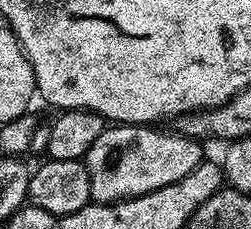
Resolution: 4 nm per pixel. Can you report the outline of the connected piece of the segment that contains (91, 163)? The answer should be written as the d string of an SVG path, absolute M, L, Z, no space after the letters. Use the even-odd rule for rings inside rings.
M116 124L105 127L98 138L94 138L94 146L90 146L86 157L93 201L112 204L116 200L150 194L150 190L158 190L186 178L186 174L205 159L200 149L203 148L201 141L171 131L159 132L158 129L156 126Z

